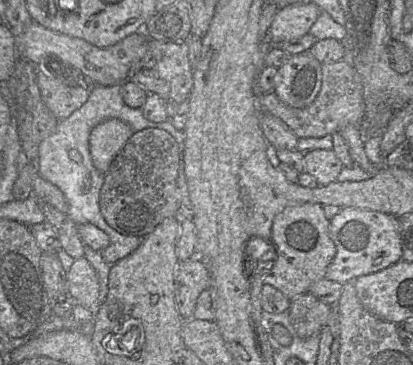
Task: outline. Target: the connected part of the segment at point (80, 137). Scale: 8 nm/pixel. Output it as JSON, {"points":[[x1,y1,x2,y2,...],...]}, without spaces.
{"points":[[96,85,87,101,75,110,66,119,61,120,55,132,45,138,39,145,39,174,46,180,55,184,63,192,68,203,67,214,75,224,91,223,96,225,109,236,110,242,100,252,103,259,110,265,126,257,139,247,144,237,122,234,108,224,100,209,100,190,104,183,104,174,97,170,92,162,89,152,89,136,99,123,108,119,119,119,138,132,149,127,167,130,175,138,179,150,180,161,178,170,178,187,181,194,181,206,191,207,187,181,184,173,183,150,184,142,180,131,170,122,153,122,144,117,142,108,128,106,121,94,122,85,101,86]]}

